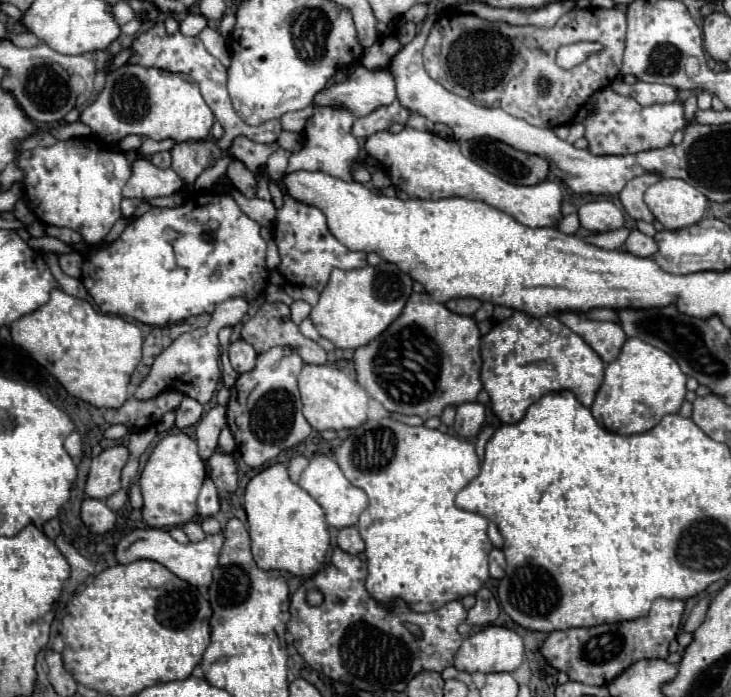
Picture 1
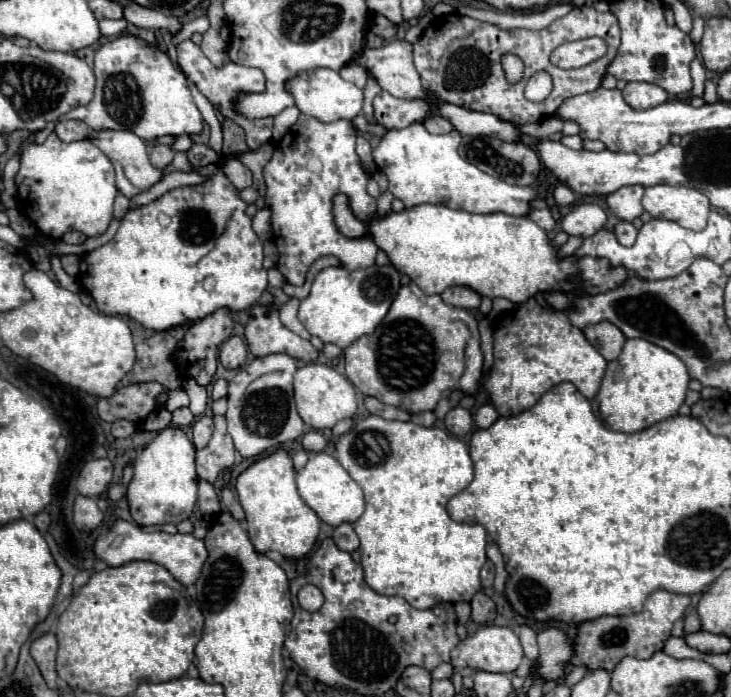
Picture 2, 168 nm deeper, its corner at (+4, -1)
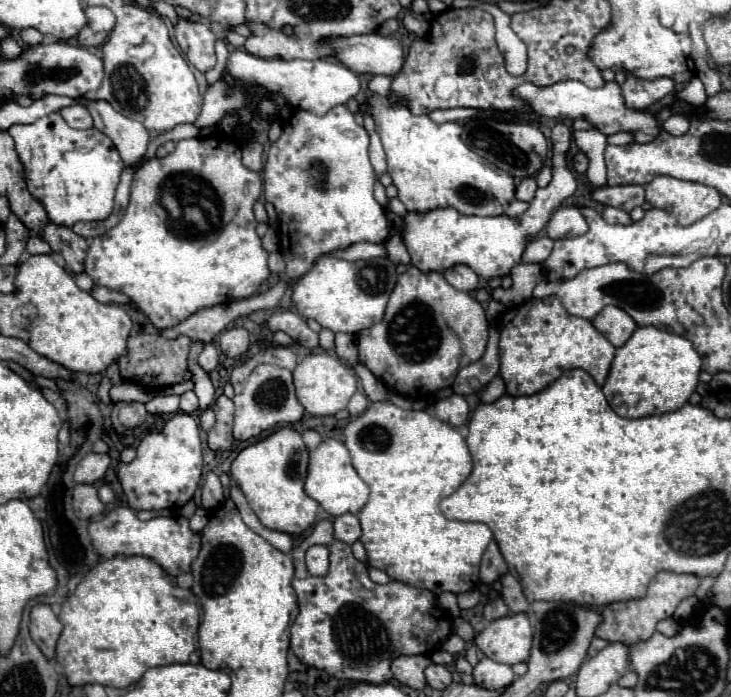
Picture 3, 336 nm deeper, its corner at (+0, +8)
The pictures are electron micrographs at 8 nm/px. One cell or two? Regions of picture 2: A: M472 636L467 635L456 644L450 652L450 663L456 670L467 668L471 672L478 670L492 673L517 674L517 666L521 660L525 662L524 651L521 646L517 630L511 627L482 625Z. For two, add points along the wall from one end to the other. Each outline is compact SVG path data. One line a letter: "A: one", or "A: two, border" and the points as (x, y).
A: one

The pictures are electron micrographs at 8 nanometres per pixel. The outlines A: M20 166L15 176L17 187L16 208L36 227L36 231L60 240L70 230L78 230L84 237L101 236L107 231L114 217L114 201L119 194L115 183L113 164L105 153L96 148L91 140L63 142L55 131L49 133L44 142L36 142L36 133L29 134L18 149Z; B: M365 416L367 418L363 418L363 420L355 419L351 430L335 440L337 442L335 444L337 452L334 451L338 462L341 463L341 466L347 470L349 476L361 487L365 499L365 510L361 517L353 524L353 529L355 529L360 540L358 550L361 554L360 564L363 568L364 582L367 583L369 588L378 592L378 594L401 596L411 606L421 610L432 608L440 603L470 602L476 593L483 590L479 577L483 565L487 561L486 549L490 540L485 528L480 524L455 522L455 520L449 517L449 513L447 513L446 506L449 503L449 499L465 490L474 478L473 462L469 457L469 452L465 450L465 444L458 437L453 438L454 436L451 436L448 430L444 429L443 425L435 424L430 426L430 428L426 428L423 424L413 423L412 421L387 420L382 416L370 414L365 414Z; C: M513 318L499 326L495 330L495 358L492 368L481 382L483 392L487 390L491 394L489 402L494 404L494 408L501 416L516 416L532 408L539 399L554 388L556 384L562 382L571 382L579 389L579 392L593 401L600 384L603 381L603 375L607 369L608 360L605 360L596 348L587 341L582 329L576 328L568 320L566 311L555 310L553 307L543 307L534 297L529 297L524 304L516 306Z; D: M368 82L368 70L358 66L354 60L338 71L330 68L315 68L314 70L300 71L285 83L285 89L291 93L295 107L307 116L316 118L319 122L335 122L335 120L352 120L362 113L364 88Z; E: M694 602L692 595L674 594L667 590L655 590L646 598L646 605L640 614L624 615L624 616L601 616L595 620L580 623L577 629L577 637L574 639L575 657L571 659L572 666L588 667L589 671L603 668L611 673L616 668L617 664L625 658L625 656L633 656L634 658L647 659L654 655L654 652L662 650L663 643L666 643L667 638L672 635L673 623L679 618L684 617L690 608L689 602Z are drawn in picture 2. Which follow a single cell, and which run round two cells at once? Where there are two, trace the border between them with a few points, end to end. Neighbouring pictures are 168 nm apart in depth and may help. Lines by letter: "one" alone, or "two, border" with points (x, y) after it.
A: one
B: one
C: one
D: two, border (338, 70), (345, 79), (352, 81), (363, 89)
E: one

